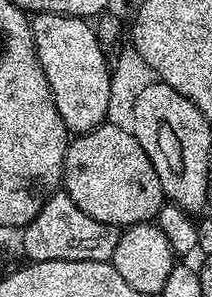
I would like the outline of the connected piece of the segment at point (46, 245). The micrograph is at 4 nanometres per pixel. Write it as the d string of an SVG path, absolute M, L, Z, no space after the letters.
M59 189L36 213L34 220L21 232L22 251L29 262L40 261L100 261L111 262L116 253L120 231L117 226L105 224L84 213L65 190Z

